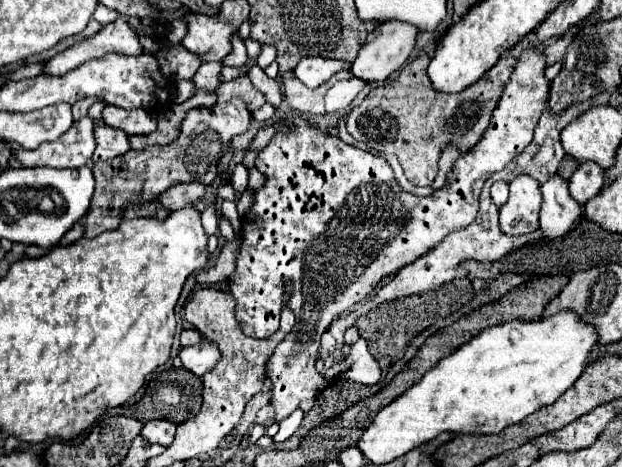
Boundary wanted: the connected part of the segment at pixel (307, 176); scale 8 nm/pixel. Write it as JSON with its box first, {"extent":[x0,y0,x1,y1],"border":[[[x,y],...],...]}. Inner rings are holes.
{"extent":[228,49,550,421],"border":[[[528,49],[522,53],[512,79],[506,85],[498,107],[494,109],[488,131],[482,135],[474,149],[456,159],[444,187],[434,191],[430,197],[404,193],[398,189],[394,173],[384,157],[372,155],[354,145],[346,145],[338,137],[330,137],[312,127],[302,117],[288,117],[286,121],[294,125],[294,131],[278,133],[268,143],[268,147],[260,151],[256,169],[264,173],[266,187],[254,193],[254,205],[242,219],[244,243],[238,255],[238,269],[234,277],[228,279],[228,285],[230,293],[236,299],[236,321],[240,323],[240,329],[248,333],[248,337],[268,337],[276,331],[276,323],[284,307],[276,305],[276,301],[286,303],[296,315],[298,323],[284,339],[284,343],[280,343],[272,353],[266,369],[266,373],[272,377],[272,405],[276,421],[290,415],[300,405],[300,401],[316,397],[320,389],[326,387],[326,379],[316,371],[314,365],[320,337],[332,319],[342,315],[354,303],[362,301],[380,283],[382,277],[392,275],[404,265],[416,261],[432,247],[436,247],[450,231],[466,227],[476,219],[478,197],[484,181],[494,171],[504,169],[508,161],[522,153],[532,141],[536,121],[540,119],[550,89],[550,83],[544,79],[544,69],[546,61],[542,51]],[[286,283],[290,283],[288,299],[284,299]]]}

